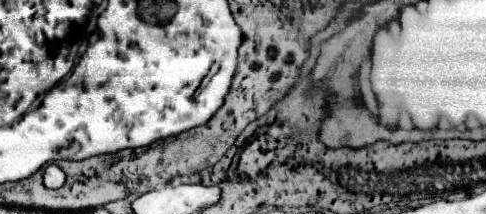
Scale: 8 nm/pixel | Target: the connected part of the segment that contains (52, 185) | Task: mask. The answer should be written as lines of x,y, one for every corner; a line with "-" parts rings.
48,165
44,169
44,185
48,189
58,189
60,185
64,185
64,171
58,165

